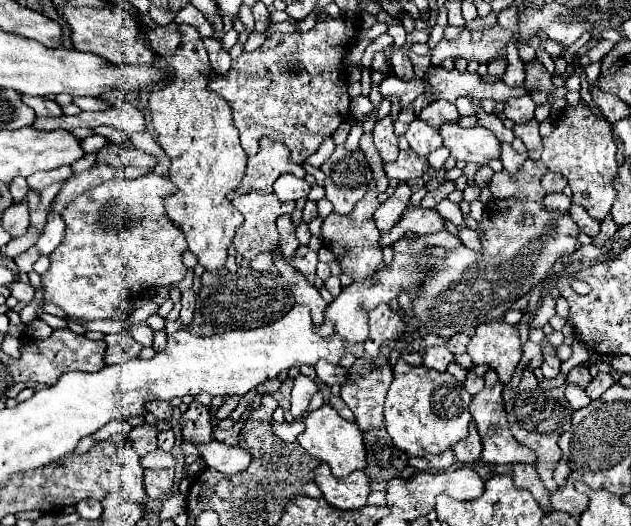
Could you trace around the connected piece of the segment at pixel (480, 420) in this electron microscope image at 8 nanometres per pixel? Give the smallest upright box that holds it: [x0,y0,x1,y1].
[469,369,535,463]

